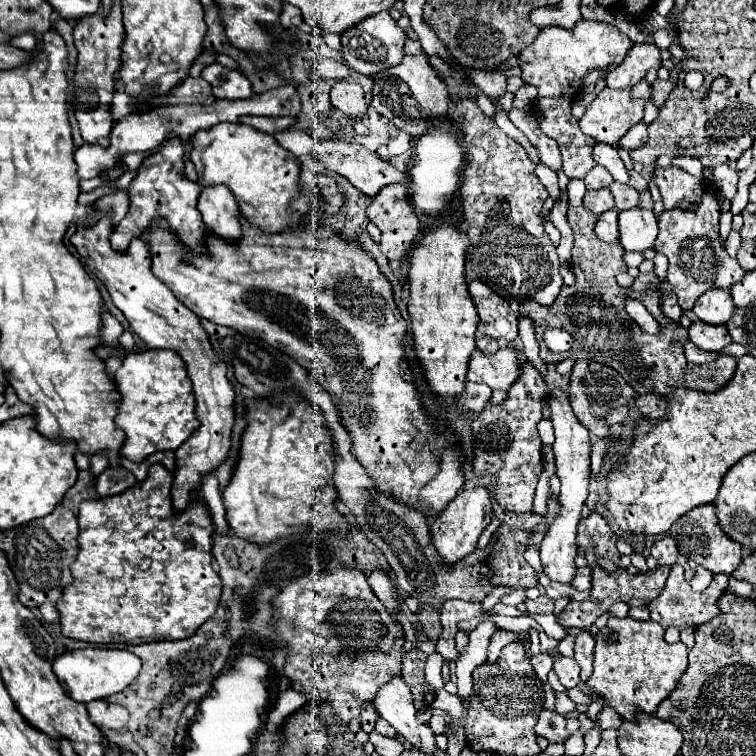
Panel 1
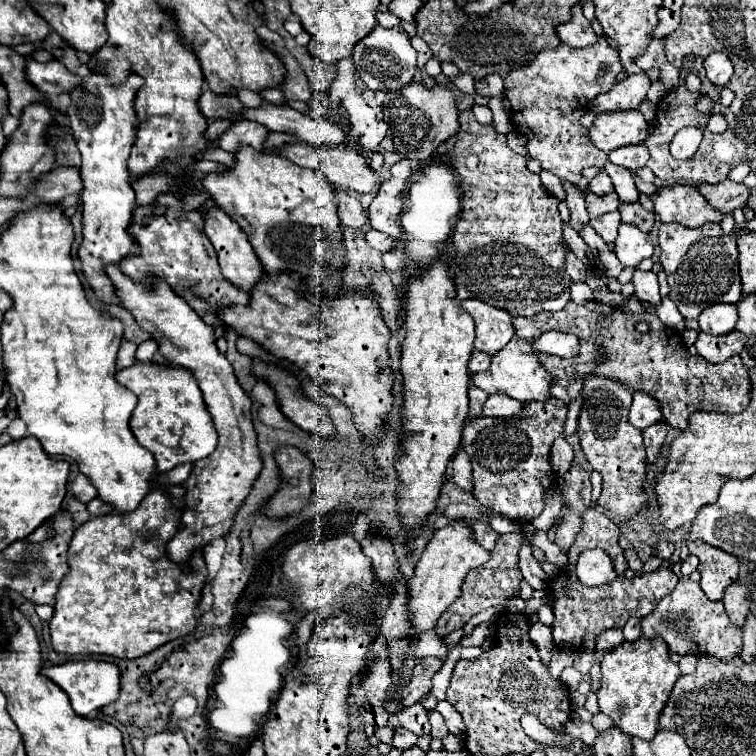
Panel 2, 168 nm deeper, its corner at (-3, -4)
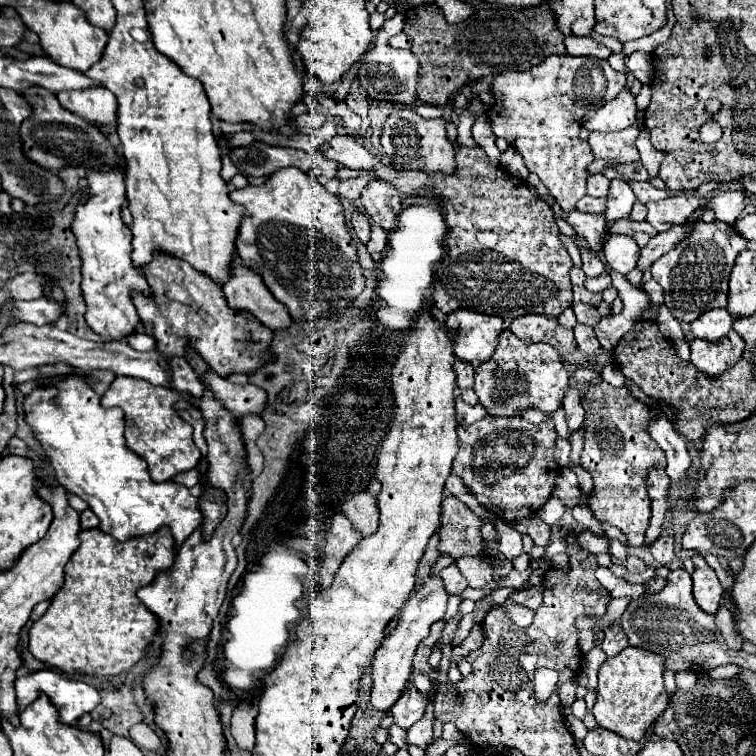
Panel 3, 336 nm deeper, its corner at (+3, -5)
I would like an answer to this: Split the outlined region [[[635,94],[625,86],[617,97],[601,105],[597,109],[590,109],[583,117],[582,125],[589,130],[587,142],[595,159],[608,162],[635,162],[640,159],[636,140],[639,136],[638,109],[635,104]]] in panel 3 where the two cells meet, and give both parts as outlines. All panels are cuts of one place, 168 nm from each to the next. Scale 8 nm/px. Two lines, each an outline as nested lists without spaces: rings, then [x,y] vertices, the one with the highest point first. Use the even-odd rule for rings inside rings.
[[[625,86],[619,95],[611,99],[610,102],[601,105],[597,109],[590,109],[583,117],[582,125],[589,131],[598,132],[616,132],[636,125],[639,119],[635,100],[635,94]]]
[[[638,124],[616,132],[590,131],[587,142],[595,159],[608,162],[635,162],[640,159],[636,147],[639,133]]]

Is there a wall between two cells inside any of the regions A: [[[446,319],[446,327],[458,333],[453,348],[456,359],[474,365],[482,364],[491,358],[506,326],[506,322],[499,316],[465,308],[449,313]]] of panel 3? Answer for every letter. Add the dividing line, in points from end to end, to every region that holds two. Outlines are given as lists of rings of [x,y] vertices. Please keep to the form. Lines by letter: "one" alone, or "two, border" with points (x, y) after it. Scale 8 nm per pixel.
A: one

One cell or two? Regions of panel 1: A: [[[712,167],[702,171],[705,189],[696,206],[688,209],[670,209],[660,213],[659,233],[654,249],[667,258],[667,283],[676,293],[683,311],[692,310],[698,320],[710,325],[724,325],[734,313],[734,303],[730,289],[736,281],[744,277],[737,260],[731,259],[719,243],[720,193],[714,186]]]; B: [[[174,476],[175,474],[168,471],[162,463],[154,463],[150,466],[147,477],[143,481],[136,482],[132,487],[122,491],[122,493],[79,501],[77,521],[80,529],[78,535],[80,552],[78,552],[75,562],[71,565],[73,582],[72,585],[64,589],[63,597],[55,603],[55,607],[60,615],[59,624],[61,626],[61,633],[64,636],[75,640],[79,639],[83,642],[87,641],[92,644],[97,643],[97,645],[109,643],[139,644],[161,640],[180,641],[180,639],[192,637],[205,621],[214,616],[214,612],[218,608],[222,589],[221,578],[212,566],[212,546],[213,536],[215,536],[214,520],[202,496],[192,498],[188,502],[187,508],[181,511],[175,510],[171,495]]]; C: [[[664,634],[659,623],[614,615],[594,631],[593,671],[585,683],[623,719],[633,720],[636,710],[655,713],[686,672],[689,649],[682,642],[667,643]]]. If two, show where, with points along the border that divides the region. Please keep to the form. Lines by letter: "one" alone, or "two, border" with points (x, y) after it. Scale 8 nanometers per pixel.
A: two, border (723, 289), (719, 287), (708, 288), (694, 302), (691, 309)
B: one
C: one

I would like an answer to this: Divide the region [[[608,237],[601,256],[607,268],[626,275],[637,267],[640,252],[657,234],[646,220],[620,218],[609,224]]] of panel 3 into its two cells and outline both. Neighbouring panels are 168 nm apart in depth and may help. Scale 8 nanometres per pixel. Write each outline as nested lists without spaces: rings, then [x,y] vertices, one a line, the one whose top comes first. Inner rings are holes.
[[[631,217],[620,218],[619,220],[614,220],[614,222],[609,224],[609,229],[607,229],[608,234],[623,234],[633,238],[637,245],[641,249],[647,246],[650,239],[657,234],[657,230],[651,227],[651,224],[646,220],[636,221],[632,220]]]
[[[610,233],[601,256],[607,268],[626,275],[637,267],[641,250],[633,238],[623,234]]]

